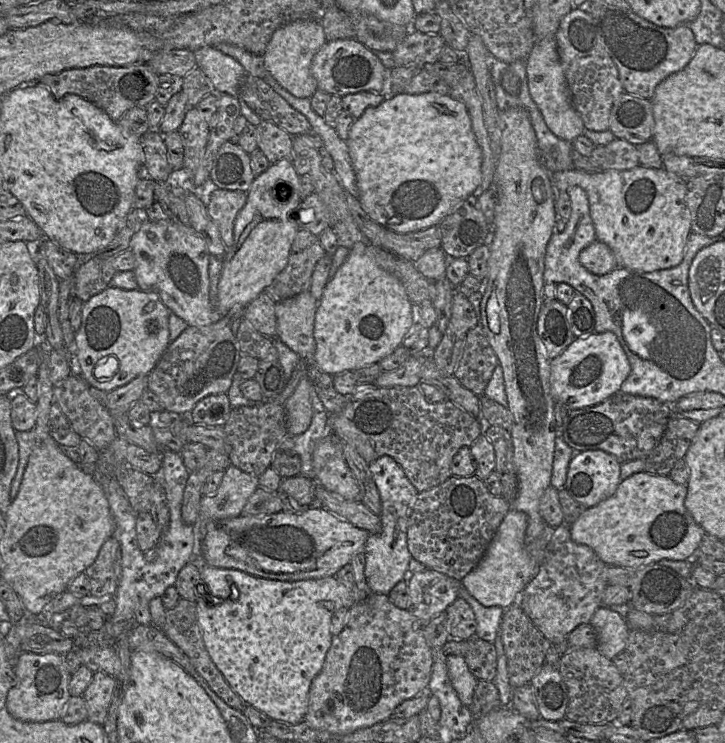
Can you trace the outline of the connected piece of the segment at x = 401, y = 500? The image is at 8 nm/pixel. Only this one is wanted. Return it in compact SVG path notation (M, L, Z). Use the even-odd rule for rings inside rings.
M391 456L379 457L369 464L369 468L381 498L382 529L378 534L370 534L366 540L364 574L371 593L388 596L392 588L408 575L412 556L407 546L407 528L419 492L411 484L402 467Z

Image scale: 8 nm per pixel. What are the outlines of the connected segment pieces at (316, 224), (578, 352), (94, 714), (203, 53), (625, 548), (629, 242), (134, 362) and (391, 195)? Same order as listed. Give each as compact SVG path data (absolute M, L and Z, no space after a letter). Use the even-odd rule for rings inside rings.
M315 192L301 201L295 218L299 228L308 230L316 236L330 227L328 210Z
M612 332L591 333L574 341L556 358L551 360L550 392L556 403L564 404L569 410L597 405L620 392L623 382L631 372L628 357L616 335Z
M94 672L82 697L87 706L87 720L103 725L115 689L115 678L105 672Z
M211 46L197 49L194 54L197 67L212 82L214 93L240 96L240 87L247 72L237 60Z
M638 472L620 482L616 492L597 505L585 509L570 526L574 542L589 546L608 566L636 569L662 559L687 560L699 548L705 532L687 511L684 502L686 485L675 483L669 476Z
M638 166L631 170L605 170L585 172L578 169L557 171L551 174L551 184L557 192L567 192L570 187L582 188L589 200L589 209L594 224L596 240L605 243L615 255L618 267L652 273L677 267L684 258L691 221L686 205L687 181L663 169Z
M107 287L83 303L81 325L75 331L75 351L72 357L72 373L79 374L92 388L109 392L127 384L137 376L147 376L157 364L166 350L169 339L168 317L170 310L161 301L157 293L151 291L124 290L118 287ZM113 355L118 359L119 366L109 380L97 380L93 370L102 358Z
M436 92L422 94L397 93L388 95L387 98L376 107L368 107L363 114L356 119L349 129L347 145L351 161L355 170L358 199L368 216L386 229L400 234L420 231L431 226L438 226L440 222L468 196L473 195L482 180L482 150L475 138L471 118L465 105L451 96L441 95Z

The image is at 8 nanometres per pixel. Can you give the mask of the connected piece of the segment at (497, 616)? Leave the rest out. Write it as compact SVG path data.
M462 585L458 597L463 598L472 608L476 621L476 637L493 643L500 632L500 624L506 609L500 606L486 607L479 603Z

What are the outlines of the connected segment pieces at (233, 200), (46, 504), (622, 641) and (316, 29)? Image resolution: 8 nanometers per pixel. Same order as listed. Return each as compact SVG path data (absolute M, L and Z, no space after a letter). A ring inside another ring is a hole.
M217 188L207 196L207 211L219 228L220 237L227 248L234 243L234 223L245 205L247 192Z
M38 339L36 347L39 347L40 363L36 376L38 400L34 426L35 445L29 456L19 491L4 515L5 532L1 541L1 578L13 587L25 609L33 615L41 613L53 599L67 591L72 579L94 563L103 543L115 536L115 520L102 486L93 475L86 473L80 465L71 460L49 433L49 412L54 402L54 385L49 373L49 353L52 348L45 339Z
M599 607L590 624L597 635L597 649L608 659L614 659L626 649L630 627L619 613L609 607Z
M318 19L298 20L279 27L272 35L263 54L264 65L270 75L293 96L311 98L318 90L311 73L316 53L327 43L324 28Z

